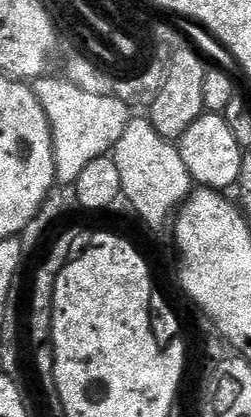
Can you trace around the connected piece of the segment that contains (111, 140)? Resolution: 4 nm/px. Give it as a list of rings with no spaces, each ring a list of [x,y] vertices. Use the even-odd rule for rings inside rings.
[[[55,74],[32,79],[30,86],[36,98],[43,104],[52,129],[56,183],[69,187],[76,185],[80,173],[87,168],[87,164],[108,155],[123,136],[131,119],[128,101],[115,94],[111,96],[90,94],[64,77],[55,77]]]

